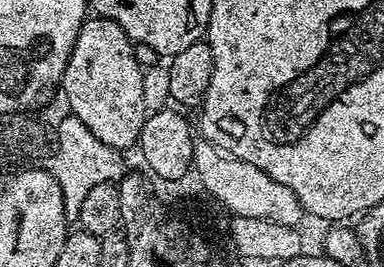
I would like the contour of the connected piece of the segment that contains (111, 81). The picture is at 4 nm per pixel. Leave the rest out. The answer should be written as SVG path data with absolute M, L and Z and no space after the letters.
M90 17L82 24L62 74L60 91L70 102L69 114L84 121L84 125L92 129L92 134L109 147L133 148L148 114L142 80L144 67L138 64L134 50L135 44L116 21Z

